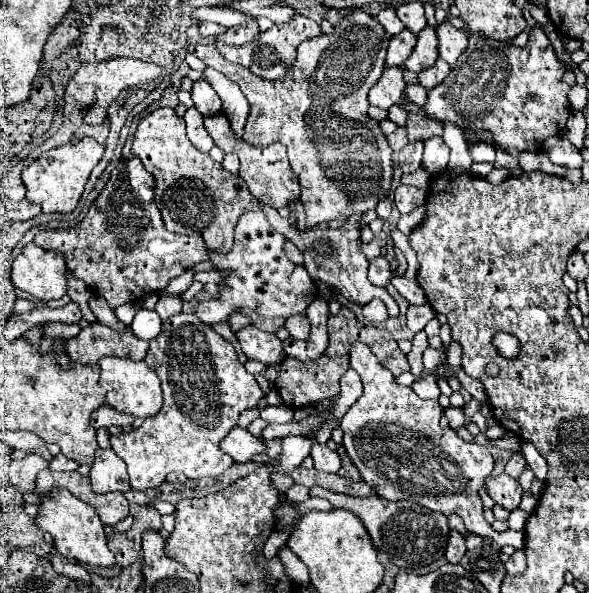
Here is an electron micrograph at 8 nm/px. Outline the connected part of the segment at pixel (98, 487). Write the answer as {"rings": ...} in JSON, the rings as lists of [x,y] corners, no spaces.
{"rings":[[[98,449],[90,469],[90,483],[96,493],[128,491],[128,473],[124,461],[112,449]]]}

